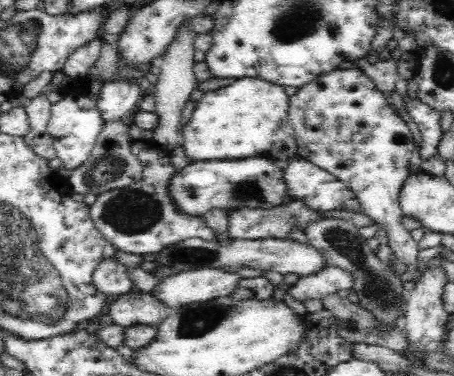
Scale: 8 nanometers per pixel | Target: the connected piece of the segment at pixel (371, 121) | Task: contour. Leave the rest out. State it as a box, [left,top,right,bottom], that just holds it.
[287,68,422,283]

